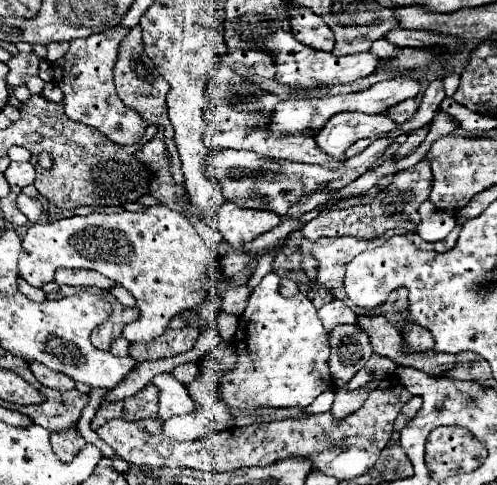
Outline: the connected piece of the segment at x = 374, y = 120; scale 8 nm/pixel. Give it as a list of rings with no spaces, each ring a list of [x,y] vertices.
[[[338,113],[316,135],[316,145],[332,159],[342,159],[346,149],[362,137],[382,137],[394,131],[398,125],[386,115],[364,113]]]

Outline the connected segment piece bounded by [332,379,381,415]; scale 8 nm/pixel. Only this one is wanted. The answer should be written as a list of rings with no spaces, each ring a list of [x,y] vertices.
[[[374,379],[364,385],[362,389],[356,389],[356,391],[346,391],[346,389],[336,389],[336,399],[334,399],[334,405],[332,405],[332,415],[338,413],[338,415],[348,415],[352,411],[356,411],[358,407],[362,407],[362,403],[366,401],[368,397],[368,391],[370,389],[376,389],[379,386],[380,379]]]

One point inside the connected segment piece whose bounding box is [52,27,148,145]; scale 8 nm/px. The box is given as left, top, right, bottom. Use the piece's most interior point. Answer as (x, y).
(84, 74)

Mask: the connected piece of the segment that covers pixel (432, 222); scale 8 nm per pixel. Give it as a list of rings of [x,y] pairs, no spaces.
[[[436,211],[436,213],[432,213],[428,219],[424,219],[424,221],[420,221],[420,225],[418,225],[418,235],[424,239],[424,241],[440,241],[440,239],[444,239],[444,235],[448,235],[452,229],[454,229],[457,223],[454,215],[448,215],[448,213],[440,213],[440,211]]]

